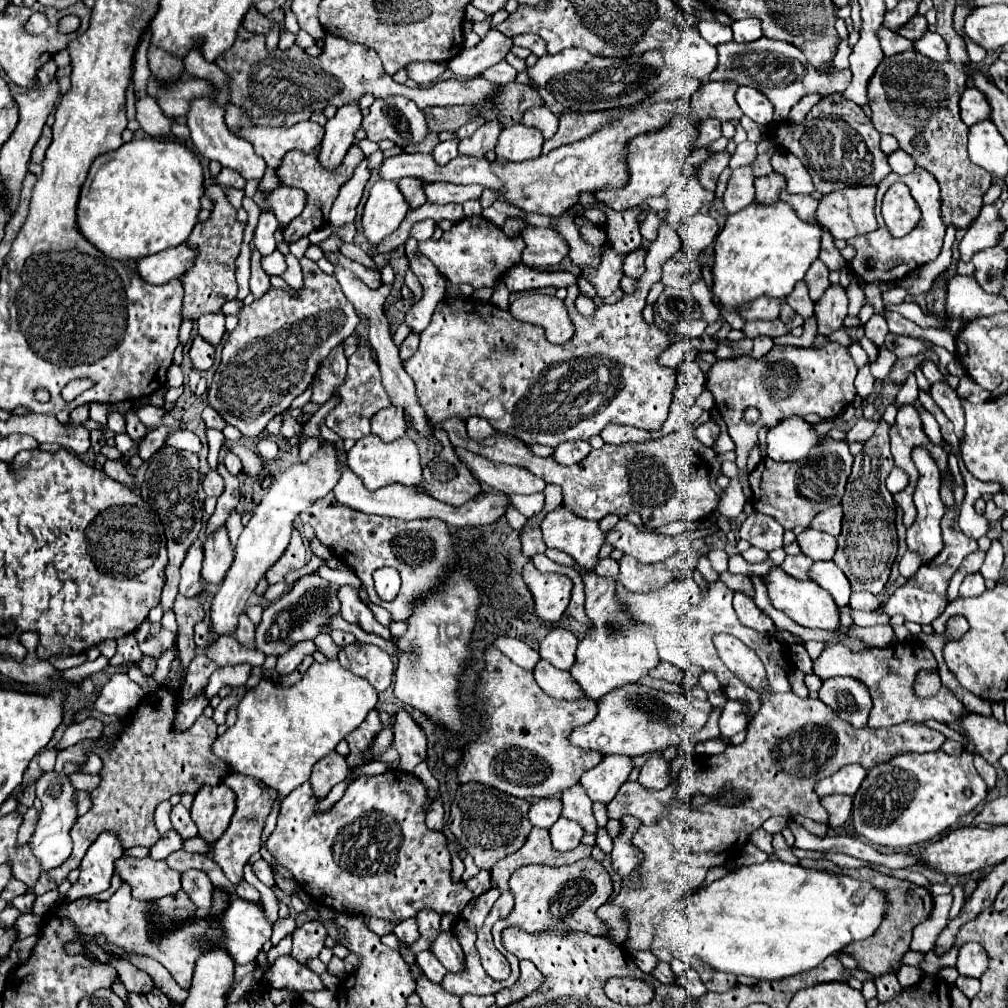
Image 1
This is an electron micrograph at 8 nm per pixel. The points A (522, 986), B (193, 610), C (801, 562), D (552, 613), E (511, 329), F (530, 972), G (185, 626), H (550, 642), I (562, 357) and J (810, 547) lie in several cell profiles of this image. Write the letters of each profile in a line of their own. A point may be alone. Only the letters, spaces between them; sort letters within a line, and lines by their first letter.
A F
B G
C
D
E I
H
J

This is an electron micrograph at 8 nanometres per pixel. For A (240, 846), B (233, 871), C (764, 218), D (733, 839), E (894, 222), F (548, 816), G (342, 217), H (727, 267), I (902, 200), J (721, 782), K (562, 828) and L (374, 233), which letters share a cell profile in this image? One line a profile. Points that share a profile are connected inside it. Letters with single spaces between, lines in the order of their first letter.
A B
C H
D J
E I
F
G
K
L

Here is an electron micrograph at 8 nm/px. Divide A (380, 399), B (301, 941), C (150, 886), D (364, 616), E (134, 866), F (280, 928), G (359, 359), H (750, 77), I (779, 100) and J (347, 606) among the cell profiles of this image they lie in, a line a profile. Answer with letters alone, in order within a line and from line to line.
A G
B
C E
D J
F
H I

